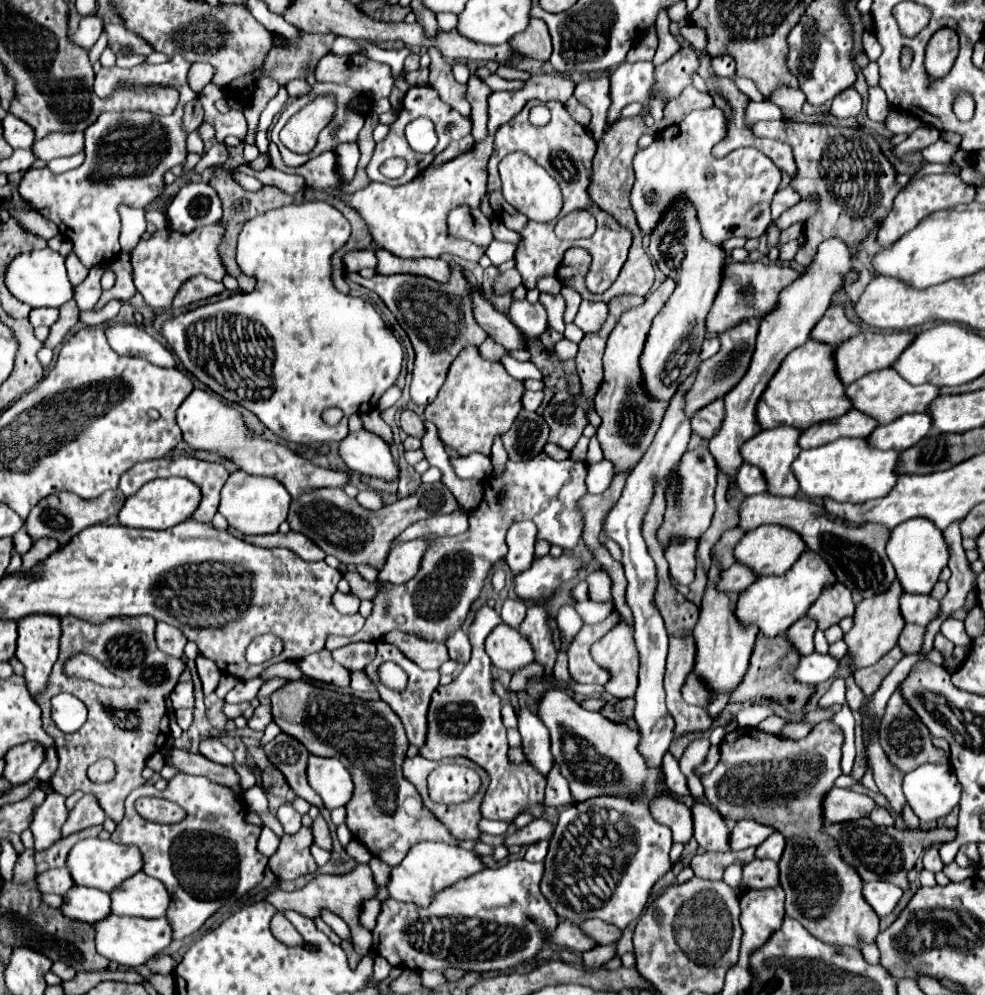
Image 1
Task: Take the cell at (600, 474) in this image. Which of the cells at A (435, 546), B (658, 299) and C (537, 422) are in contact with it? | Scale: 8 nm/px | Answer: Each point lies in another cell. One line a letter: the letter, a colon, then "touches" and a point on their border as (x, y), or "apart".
A: touches (585, 478)
B: touches (611, 463)
C: apart

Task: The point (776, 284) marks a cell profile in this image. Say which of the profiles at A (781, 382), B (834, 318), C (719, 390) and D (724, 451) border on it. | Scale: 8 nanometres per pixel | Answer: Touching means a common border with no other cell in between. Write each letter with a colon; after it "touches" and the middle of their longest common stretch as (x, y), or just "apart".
A: apart
B: apart
C: touches (738, 323)
D: touches (778, 295)

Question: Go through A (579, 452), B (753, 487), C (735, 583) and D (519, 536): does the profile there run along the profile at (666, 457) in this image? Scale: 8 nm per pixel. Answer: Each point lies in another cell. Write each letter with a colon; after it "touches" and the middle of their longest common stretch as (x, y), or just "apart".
A: apart
B: apart
C: apart
D: apart

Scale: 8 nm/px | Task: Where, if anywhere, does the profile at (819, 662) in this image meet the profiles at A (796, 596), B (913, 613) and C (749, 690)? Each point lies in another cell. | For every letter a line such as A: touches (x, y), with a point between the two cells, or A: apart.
A: apart
B: apart
C: touches (792, 678)

